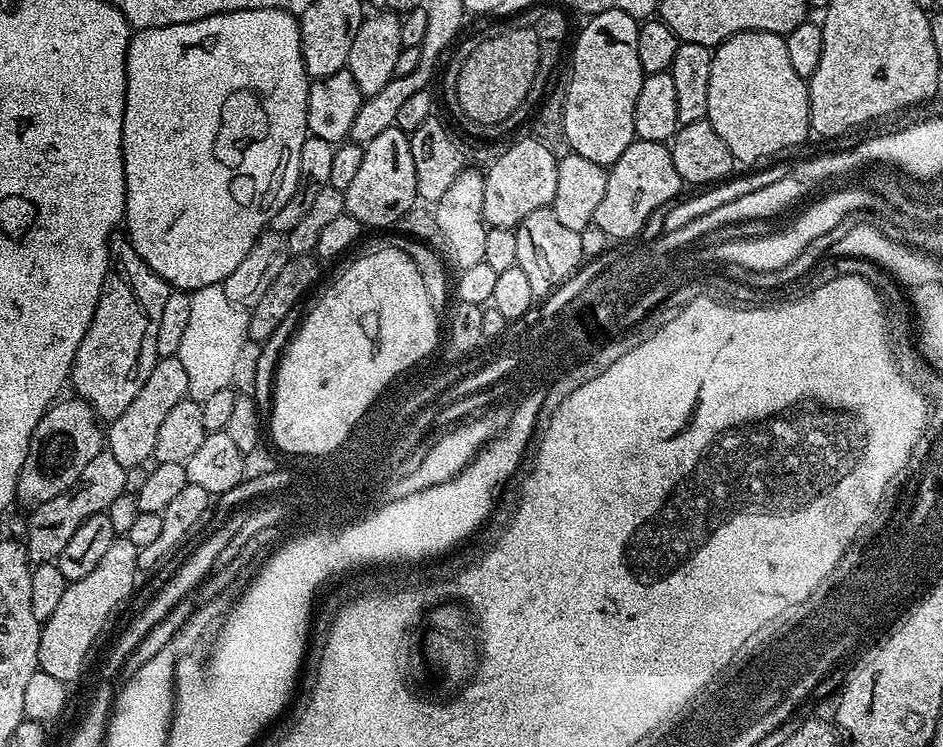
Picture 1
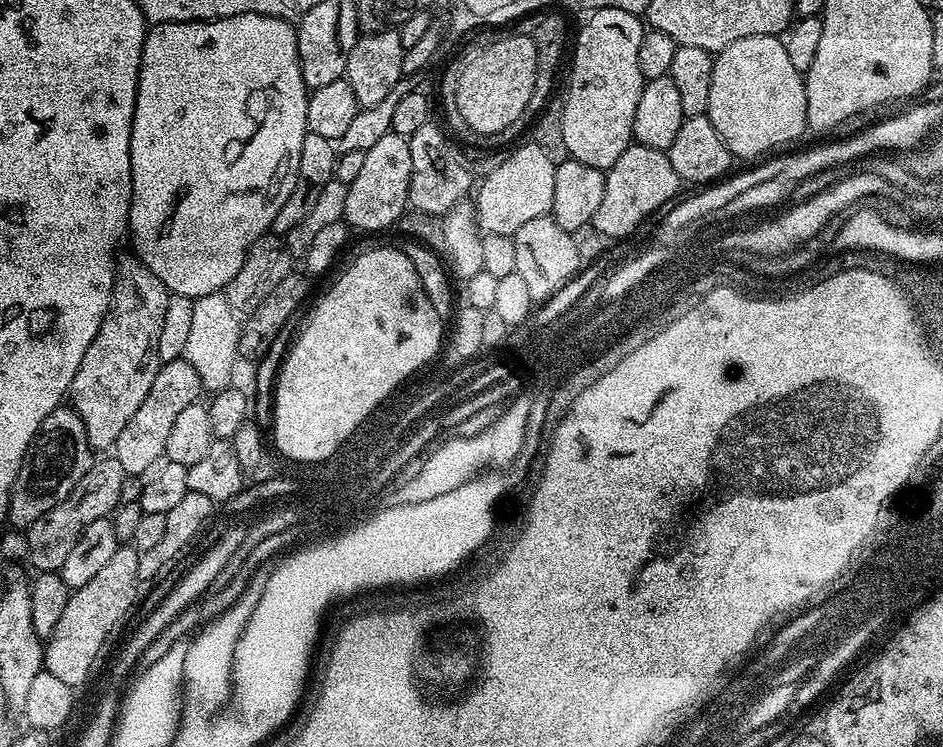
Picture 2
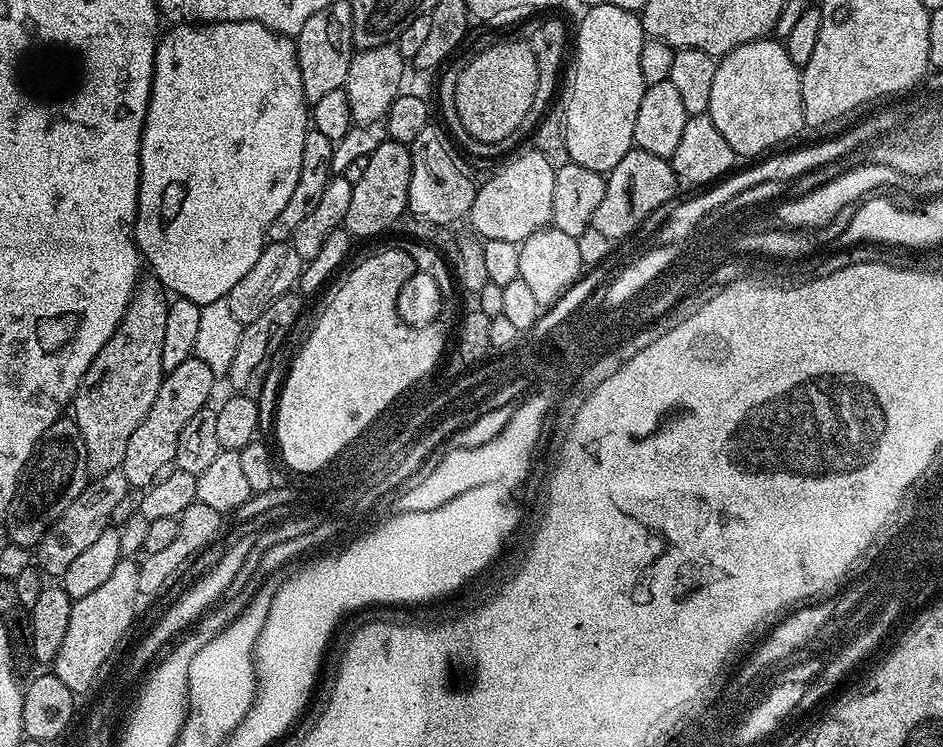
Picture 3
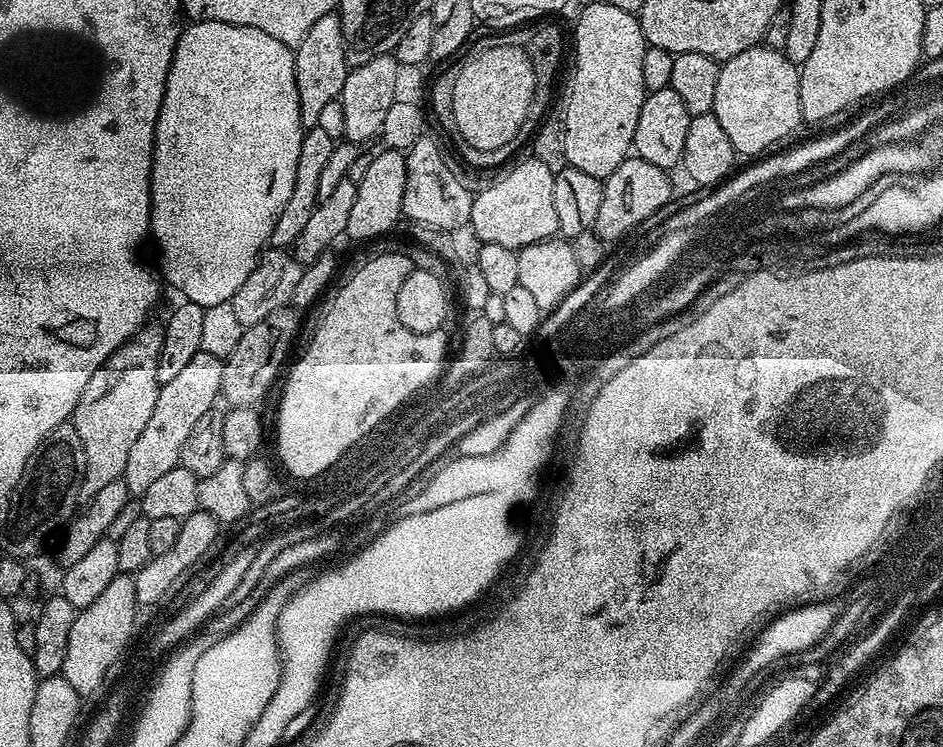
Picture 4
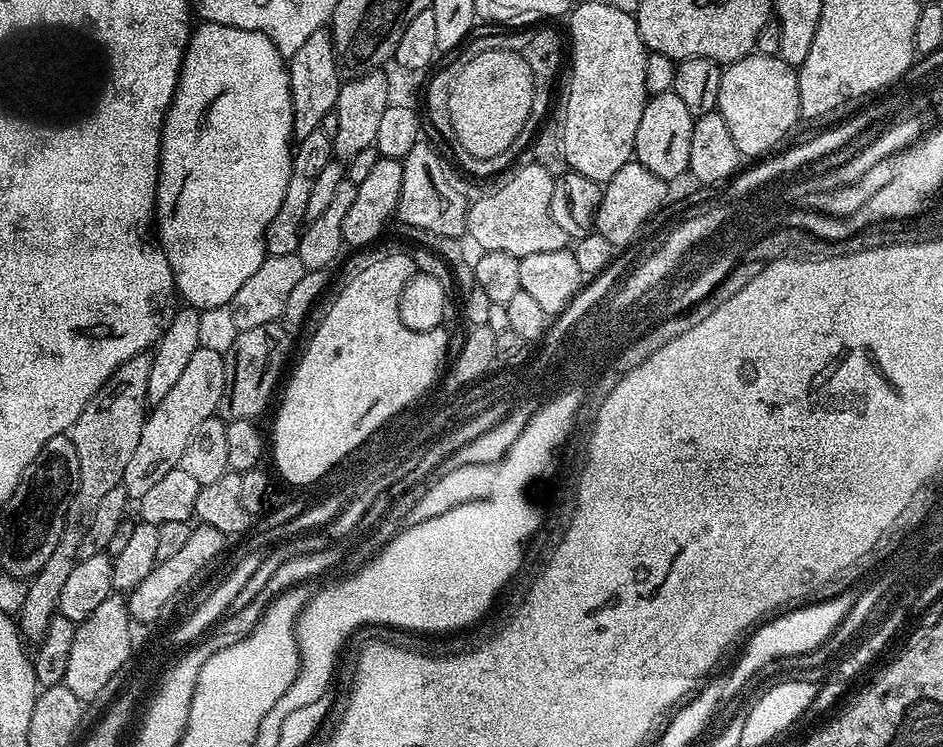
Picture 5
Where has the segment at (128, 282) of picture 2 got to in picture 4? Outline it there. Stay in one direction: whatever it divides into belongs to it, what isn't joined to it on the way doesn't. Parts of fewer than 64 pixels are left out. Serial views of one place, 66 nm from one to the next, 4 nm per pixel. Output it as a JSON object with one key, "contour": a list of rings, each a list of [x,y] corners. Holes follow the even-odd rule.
{"contour":[[[163,323],[145,324],[117,352],[110,354],[110,358],[94,370],[90,382],[86,382],[86,390],[82,390],[82,398],[78,398],[70,421],[86,454],[81,497],[90,498],[98,494],[102,486],[110,486],[110,482],[123,477],[130,450],[134,442],[138,442],[146,422],[150,422],[154,402],[158,402],[158,354],[162,354],[163,337]]]}

